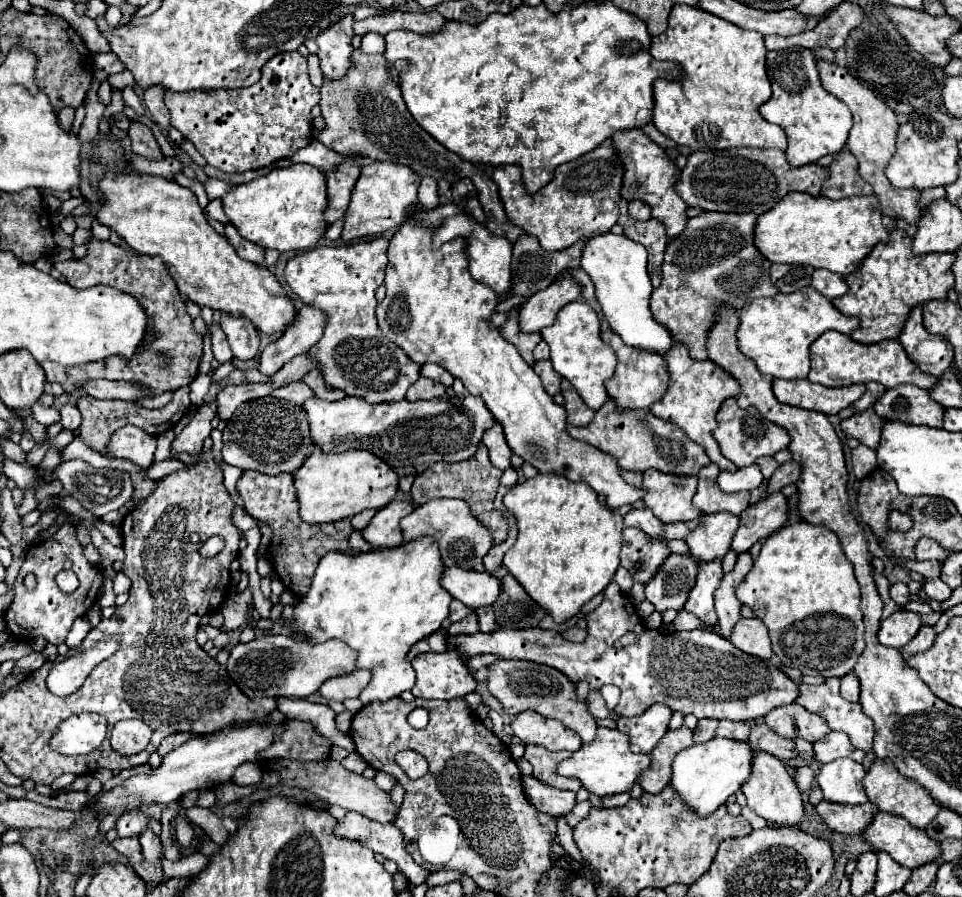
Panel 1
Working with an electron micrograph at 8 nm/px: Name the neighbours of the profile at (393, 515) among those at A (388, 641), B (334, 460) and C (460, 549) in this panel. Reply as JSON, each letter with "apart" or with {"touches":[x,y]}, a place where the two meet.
{"A":{"touches":[388,548]},"B":{"touches":[385,505]},"C":{"touches":[400,526]}}

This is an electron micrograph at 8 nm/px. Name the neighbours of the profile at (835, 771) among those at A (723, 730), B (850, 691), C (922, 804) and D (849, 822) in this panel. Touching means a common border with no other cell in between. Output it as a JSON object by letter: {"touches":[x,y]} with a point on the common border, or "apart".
{"A":"apart","B":"apart","C":{"touches":[863,785]},"D":{"touches":[844,803]}}

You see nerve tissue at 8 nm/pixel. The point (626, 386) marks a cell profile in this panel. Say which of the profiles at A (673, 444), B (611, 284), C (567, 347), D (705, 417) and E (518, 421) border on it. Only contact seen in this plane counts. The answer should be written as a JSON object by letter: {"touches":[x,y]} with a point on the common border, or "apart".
{"A":{"touches":[625,406]},"B":{"touches":[633,347]},"C":{"touches":[614,366]},"D":{"touches":[667,381]},"E":"apart"}

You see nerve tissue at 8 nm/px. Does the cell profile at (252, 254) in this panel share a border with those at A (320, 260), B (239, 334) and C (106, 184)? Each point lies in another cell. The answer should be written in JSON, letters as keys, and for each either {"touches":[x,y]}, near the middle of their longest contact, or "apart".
{"A":"apart","B":"apart","C":{"touches":[239,255]}}

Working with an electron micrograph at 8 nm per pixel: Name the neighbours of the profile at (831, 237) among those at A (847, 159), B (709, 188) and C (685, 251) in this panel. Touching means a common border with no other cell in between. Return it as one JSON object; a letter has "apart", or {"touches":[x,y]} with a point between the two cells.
{"A":{"touches":[845,197]},"B":{"touches":[786,195]},"C":{"touches":[755,244]}}

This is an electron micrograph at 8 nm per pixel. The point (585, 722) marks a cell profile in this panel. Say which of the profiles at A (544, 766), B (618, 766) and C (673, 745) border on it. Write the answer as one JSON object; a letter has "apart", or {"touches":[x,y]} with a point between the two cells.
{"A":"apart","B":{"touches":[594,736]},"C":"apart"}

